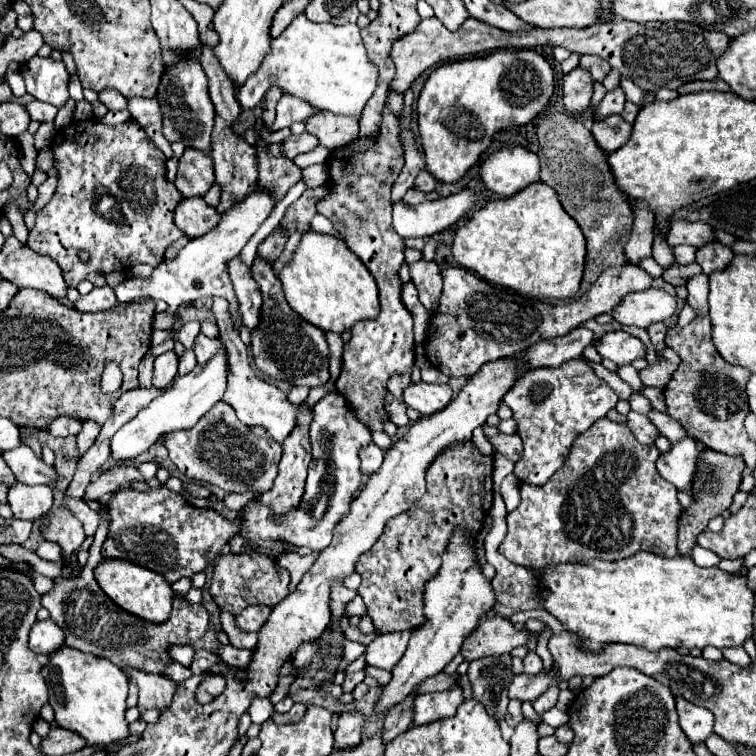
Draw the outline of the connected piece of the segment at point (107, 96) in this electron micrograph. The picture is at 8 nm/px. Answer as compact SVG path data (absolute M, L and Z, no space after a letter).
M105 88L105 92L99 92L99 100L101 100L109 110L123 110L123 108L127 108L127 100L125 100L117 90Z

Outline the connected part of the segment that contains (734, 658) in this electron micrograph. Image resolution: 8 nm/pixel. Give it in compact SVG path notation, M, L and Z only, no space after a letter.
M721 648L723 658L737 664L737 666L749 666L749 656L743 648Z

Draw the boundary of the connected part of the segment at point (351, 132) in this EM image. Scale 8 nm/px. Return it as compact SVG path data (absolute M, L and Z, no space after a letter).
M319 112L307 120L307 132L317 136L319 144L329 150L337 150L347 146L359 136L359 124L353 116L337 116L333 112Z

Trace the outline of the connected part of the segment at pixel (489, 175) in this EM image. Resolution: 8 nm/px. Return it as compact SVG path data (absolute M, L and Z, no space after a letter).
M523 146L503 148L481 162L479 178L497 196L513 196L521 188L539 180L539 158Z

